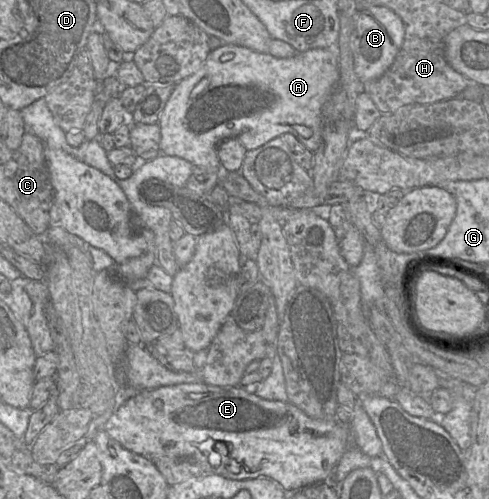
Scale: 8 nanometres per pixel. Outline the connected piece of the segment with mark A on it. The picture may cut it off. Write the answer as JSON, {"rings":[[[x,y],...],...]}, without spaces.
{"rings":[[[337,43],[328,49],[297,52],[289,58],[278,58],[240,45],[223,44],[210,51],[197,72],[174,85],[158,121],[160,152],[183,158],[195,167],[218,167],[217,147],[225,139],[238,139],[247,150],[252,150],[284,133],[291,133],[314,153],[322,140],[322,107],[338,83]]]}

